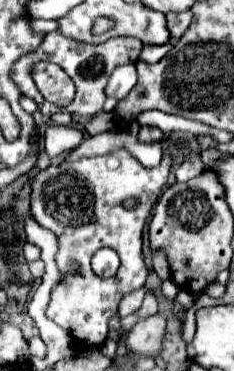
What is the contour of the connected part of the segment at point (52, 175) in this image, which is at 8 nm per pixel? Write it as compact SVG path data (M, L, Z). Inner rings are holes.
M116 151L110 155L82 159L76 163L52 165L46 171L38 173L38 177L32 185L30 211L32 211L32 217L40 225L52 229L58 235L60 249L56 255L56 263L64 275L64 281L52 289L46 317L52 319L56 325L64 327L74 337L76 343L98 347L108 337L108 319L118 313L118 305L120 305L122 297L132 293L138 287L144 287L148 269L146 269L144 257L142 257L142 231L144 231L146 219L150 217L152 205L158 201L162 187L168 181L168 175L170 175L174 163L176 163L176 157L168 155L168 157L162 157L160 165L144 167L128 151ZM92 197L94 197L94 217L92 217L92 207L82 207ZM128 197L136 197L140 201L140 205L138 205L138 209L128 211L126 217L122 217L122 201ZM102 247L114 249L120 257L120 267L118 267L118 273L114 275L114 279L94 279L94 273L90 269L92 253L96 253Z

